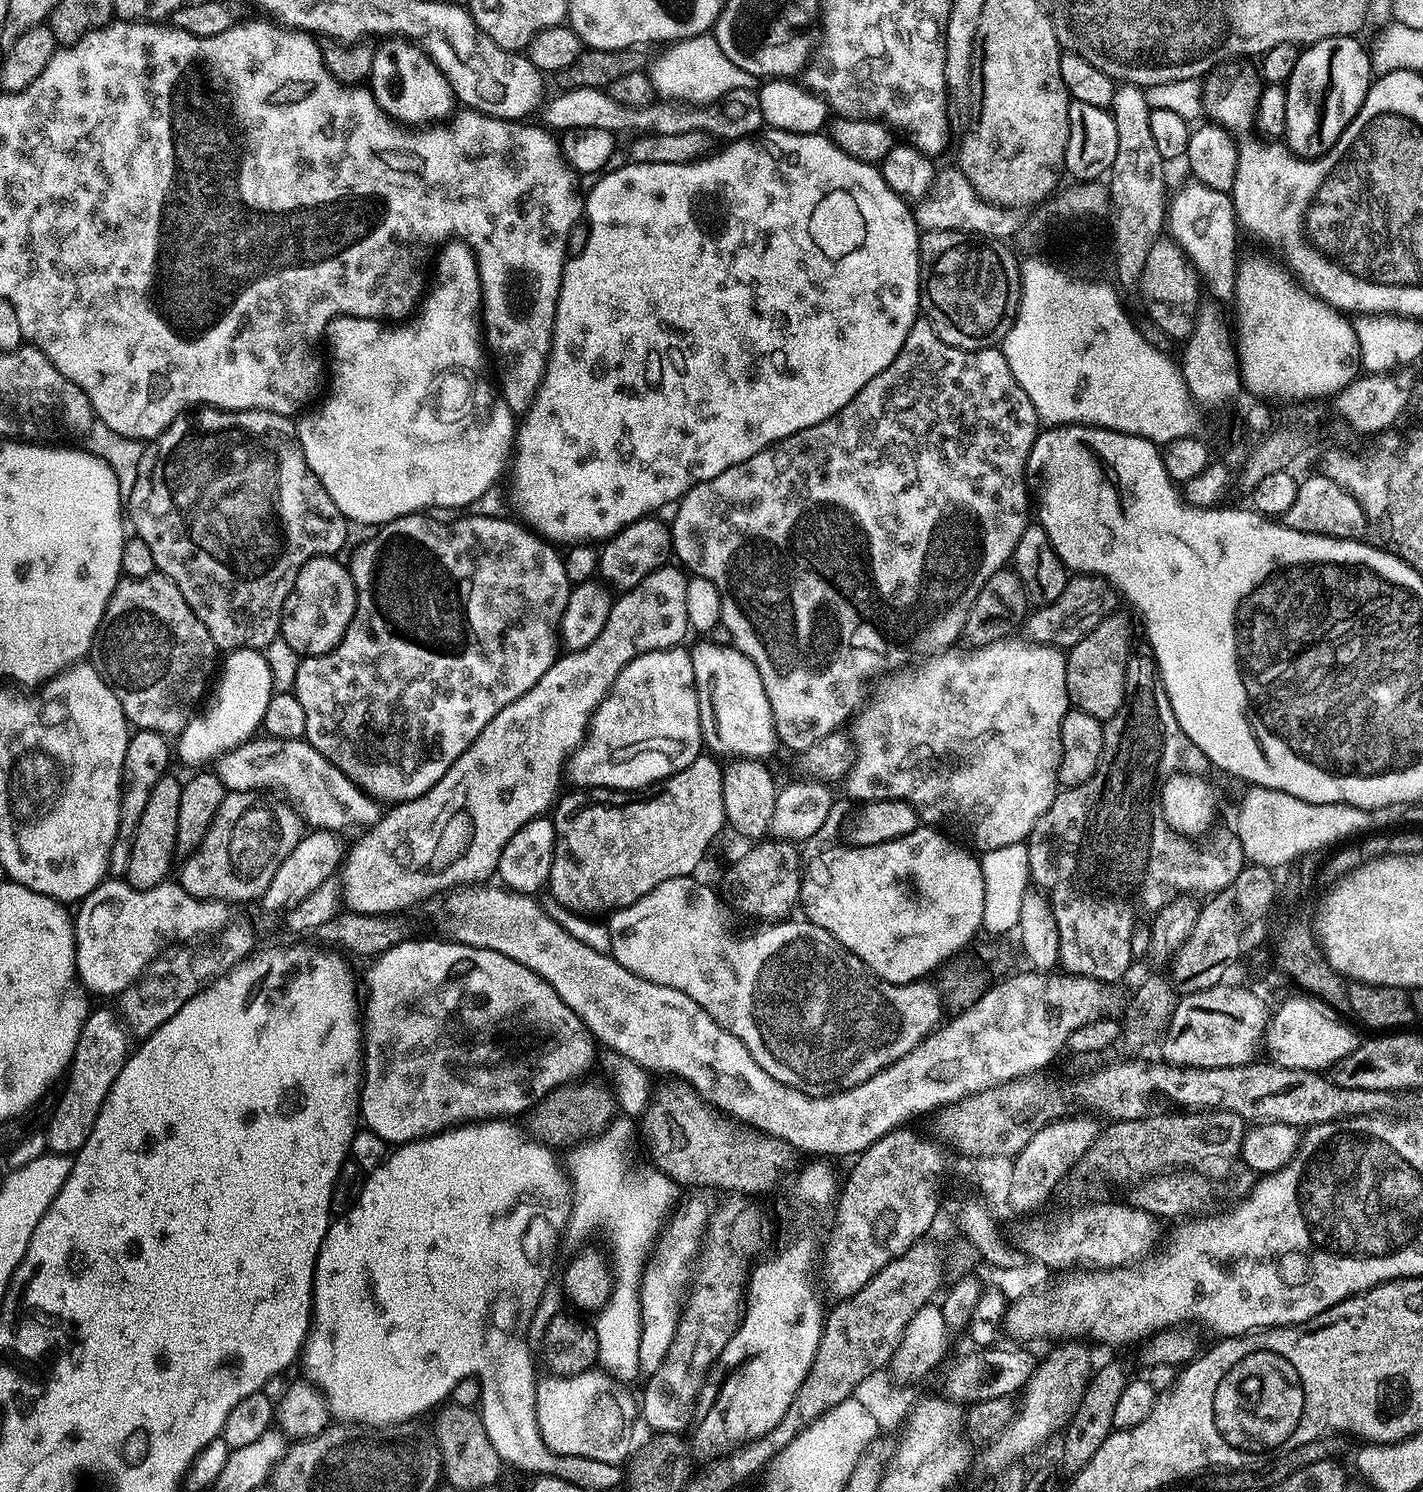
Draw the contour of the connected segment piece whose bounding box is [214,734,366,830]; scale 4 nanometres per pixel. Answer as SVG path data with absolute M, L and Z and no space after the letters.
M264 734L259 738L245 740L244 743L229 748L215 761L214 775L224 783L228 792L256 792L260 788L285 788L292 801L303 814L307 823L316 830L336 830L341 826L340 812L356 812L360 799L366 793L357 788L338 766L318 754L307 739L276 740Z

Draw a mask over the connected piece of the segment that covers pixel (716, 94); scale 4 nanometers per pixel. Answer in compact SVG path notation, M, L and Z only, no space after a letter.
M715 35L678 40L669 43L661 52L664 53L653 62L652 68L650 64L650 75L657 93L665 101L679 102L684 106L712 106L734 90L753 87L753 76L734 66L734 62L722 54L722 46L718 46Z

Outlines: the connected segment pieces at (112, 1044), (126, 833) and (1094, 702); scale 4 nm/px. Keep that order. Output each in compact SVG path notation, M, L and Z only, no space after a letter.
M89 1011L88 1021L82 1026L78 1046L74 1050L71 1065L63 1081L64 1093L61 1094L60 1101L57 1102L56 1109L48 1120L46 1144L53 1153L75 1154L86 1142L102 1110L102 1102L110 1094L124 1061L130 1055L128 1040L130 1041L129 1035L113 1011L112 1013Z
M136 730L129 735L120 793L120 828L116 831L112 849L108 851L108 871L113 877L123 877L128 871L132 839L136 833L138 818L142 818L142 809L146 807L146 802L150 798L150 790L154 790L158 778L162 778L169 771L168 752L170 756L169 741L161 733Z
M1105 615L1073 648L1067 649L1066 690L1069 701L1102 722L1110 719L1124 703L1124 673L1133 652L1131 622L1124 616Z

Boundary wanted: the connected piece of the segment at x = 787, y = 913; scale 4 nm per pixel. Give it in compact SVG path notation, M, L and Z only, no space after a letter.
M764 838L759 842L753 843L751 846L748 846L748 849L745 850L744 853L741 854L740 857L737 858L736 861L733 862L732 868L728 868L724 872L724 892L722 888L722 896L725 901L732 900L732 904L737 908L738 911L741 912L744 916L749 916L752 920L764 920L760 922L784 922L789 919L793 915L792 907L795 909L798 904L798 899L800 897L800 878L802 875L802 856L800 860L800 856L796 853L797 845L792 842L780 841L775 838Z

